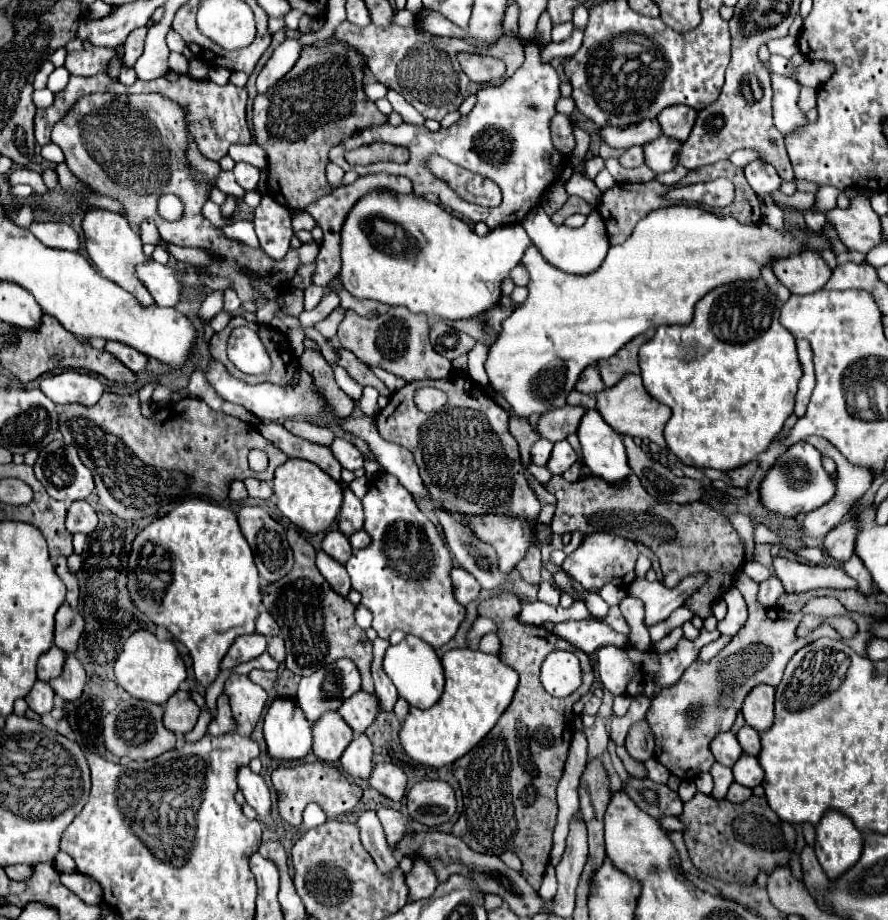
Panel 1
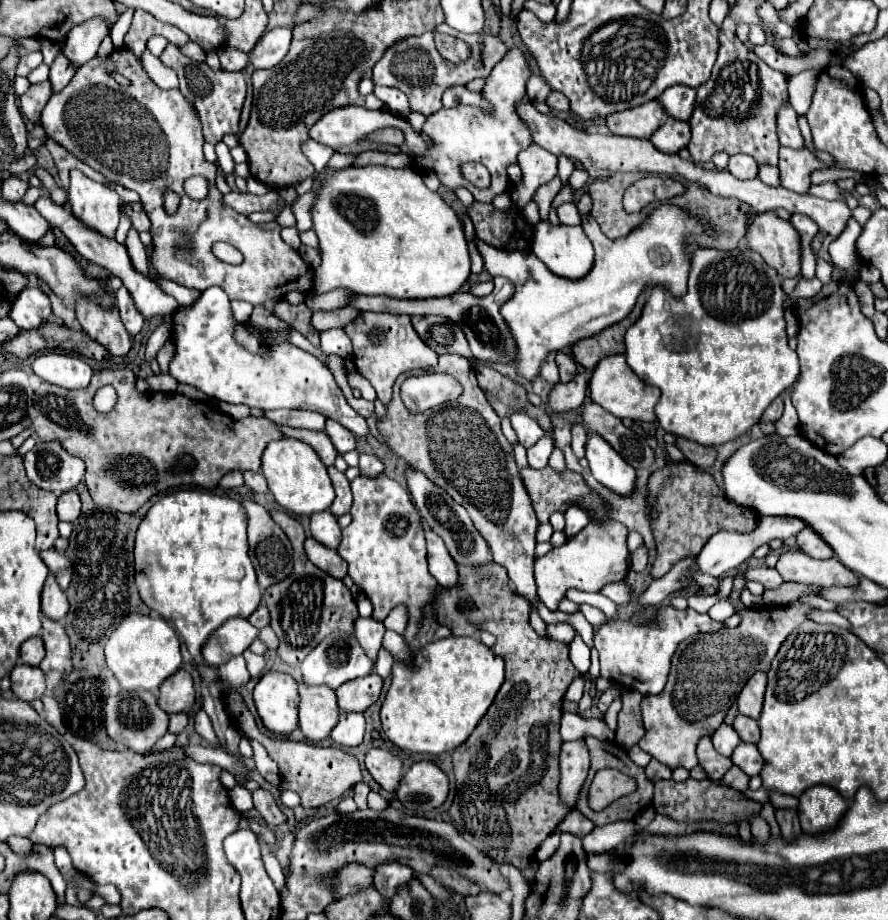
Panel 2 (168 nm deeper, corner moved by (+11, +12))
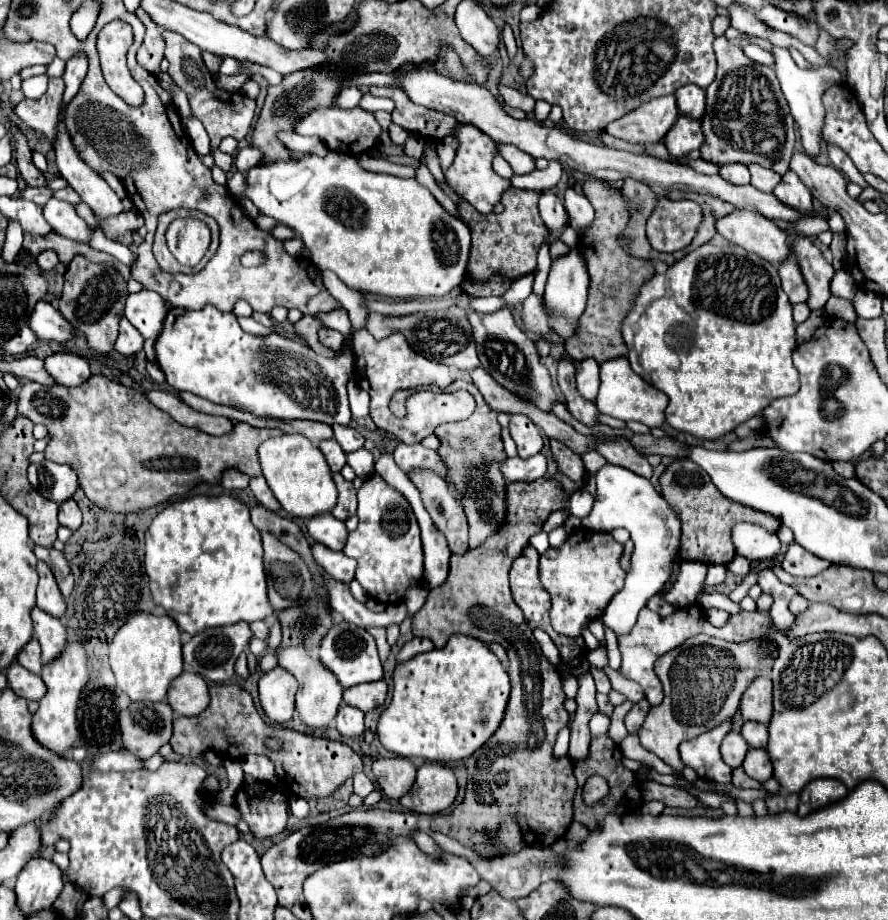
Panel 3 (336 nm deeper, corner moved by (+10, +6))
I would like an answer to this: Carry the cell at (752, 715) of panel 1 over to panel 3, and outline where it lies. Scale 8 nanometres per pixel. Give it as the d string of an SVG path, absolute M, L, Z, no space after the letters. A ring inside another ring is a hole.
M759 676L751 682L741 698L741 716L743 720L755 720L767 724L773 714L773 694L771 694L771 678Z

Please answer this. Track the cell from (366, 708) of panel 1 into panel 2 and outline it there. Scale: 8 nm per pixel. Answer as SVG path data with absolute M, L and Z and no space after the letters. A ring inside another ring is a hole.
M370 672L364 678L348 680L336 690L338 706L342 712L364 712L378 700L380 690L382 690L382 678L376 672Z

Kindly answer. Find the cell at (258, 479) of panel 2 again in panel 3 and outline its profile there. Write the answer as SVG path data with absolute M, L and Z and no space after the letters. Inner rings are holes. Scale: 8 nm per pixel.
M263 476L251 478L251 484L249 484L249 486L251 486L251 490L253 490L255 498L257 498L265 508L269 508L269 510L273 510L273 512L281 510L279 502L273 498L273 492L269 490L269 486L267 486L267 482L265 482L265 478L263 478Z

